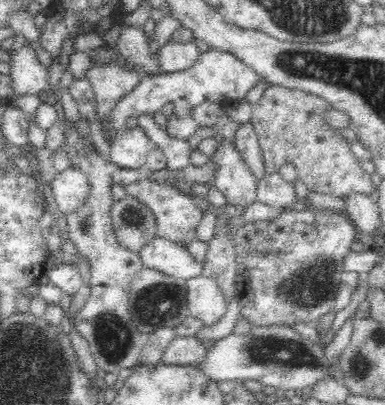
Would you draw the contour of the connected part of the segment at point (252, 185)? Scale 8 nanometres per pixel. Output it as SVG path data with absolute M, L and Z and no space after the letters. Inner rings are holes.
M223 140L209 158L218 167L213 187L224 193L228 204L248 208L256 201L258 179L250 172L234 143Z

